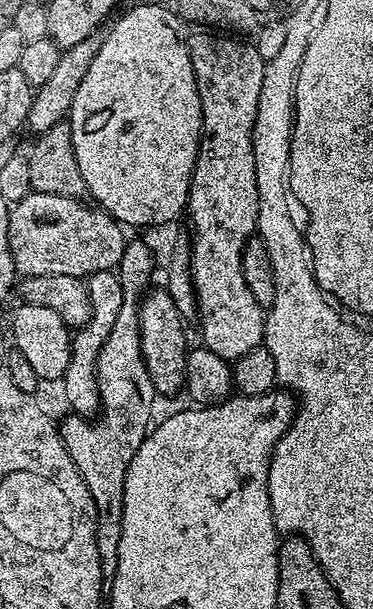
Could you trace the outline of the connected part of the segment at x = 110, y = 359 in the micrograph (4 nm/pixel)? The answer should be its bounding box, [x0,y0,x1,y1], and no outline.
[58,240,158,579]

